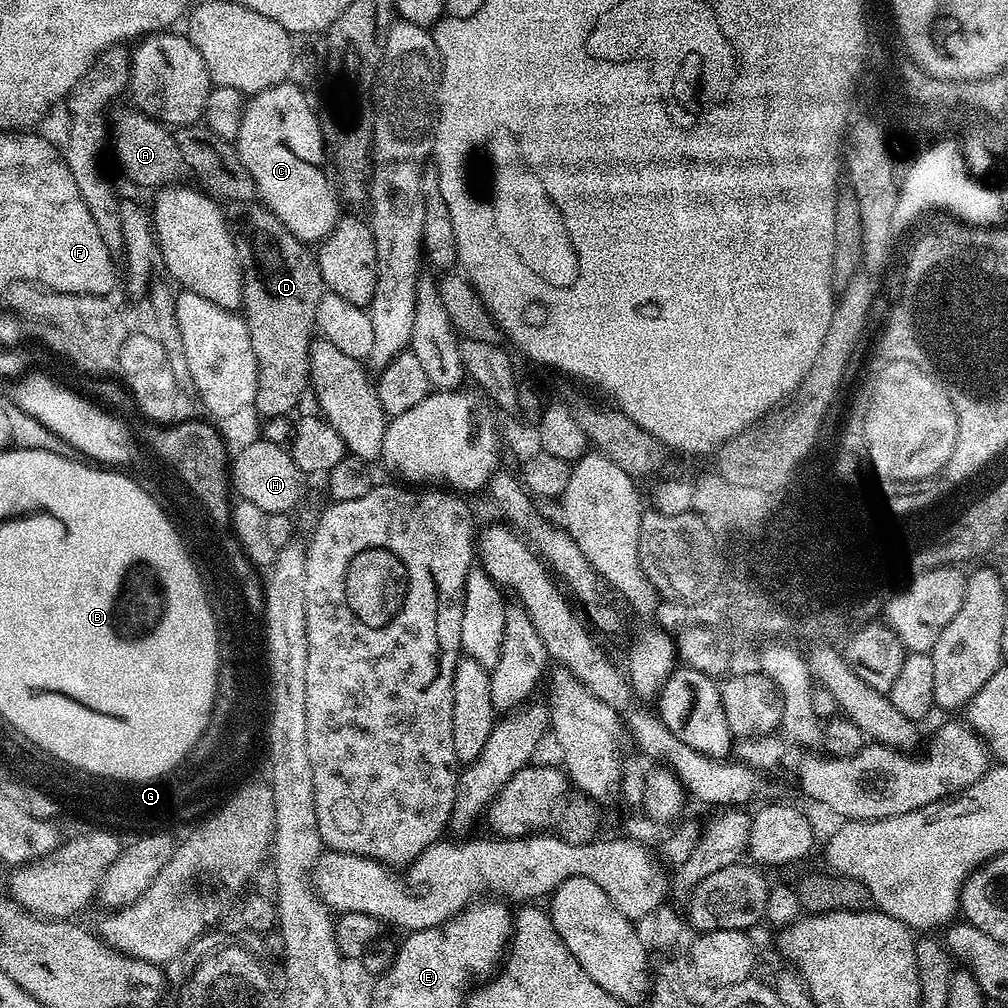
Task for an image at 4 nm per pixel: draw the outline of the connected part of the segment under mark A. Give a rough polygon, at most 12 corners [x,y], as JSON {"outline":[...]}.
{"outline":[[135,107],[110,116],[110,144],[136,184],[171,185],[184,159],[169,125]]}

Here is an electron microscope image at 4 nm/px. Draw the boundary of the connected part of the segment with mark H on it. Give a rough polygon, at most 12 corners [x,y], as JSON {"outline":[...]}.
{"outline":[[263,438],[231,461],[235,495],[269,516],[291,513],[302,473]]}

